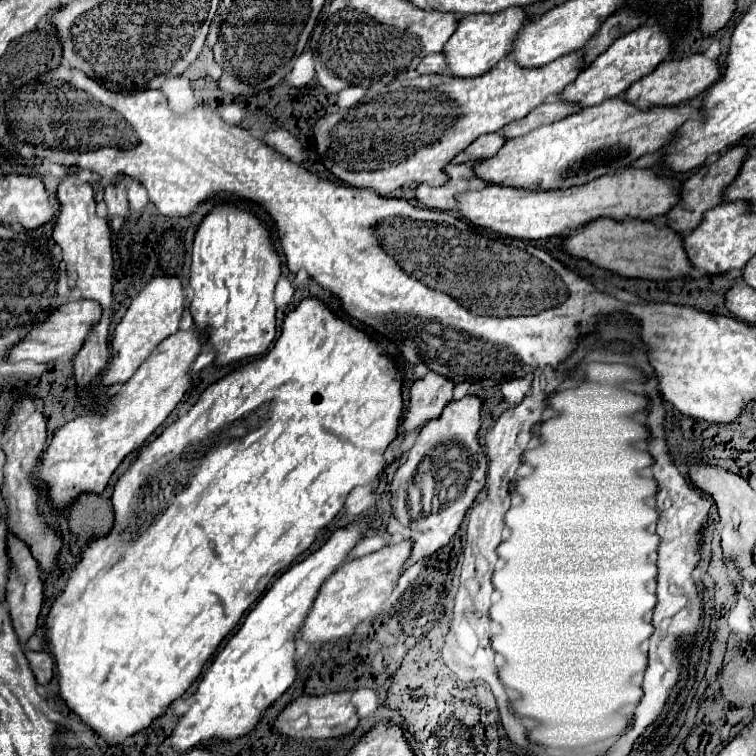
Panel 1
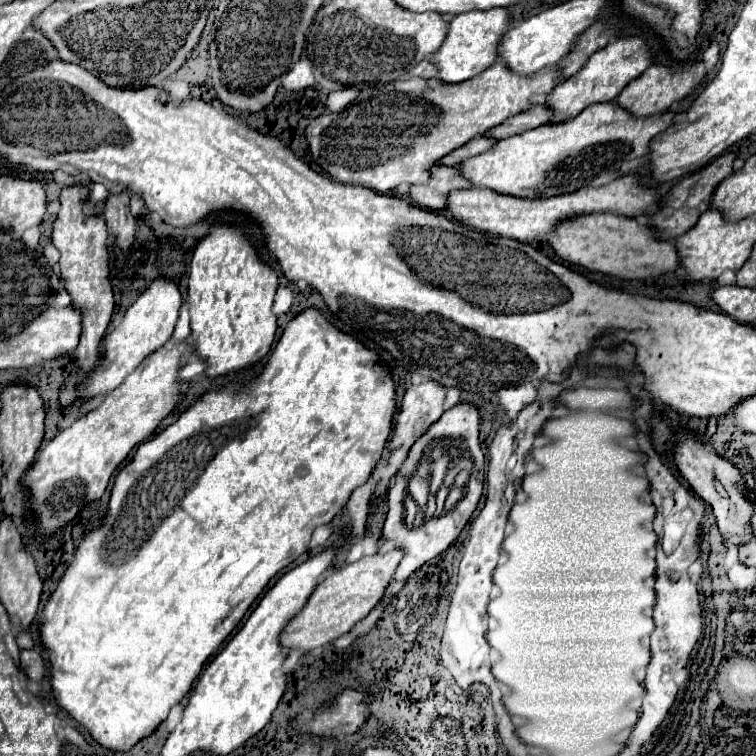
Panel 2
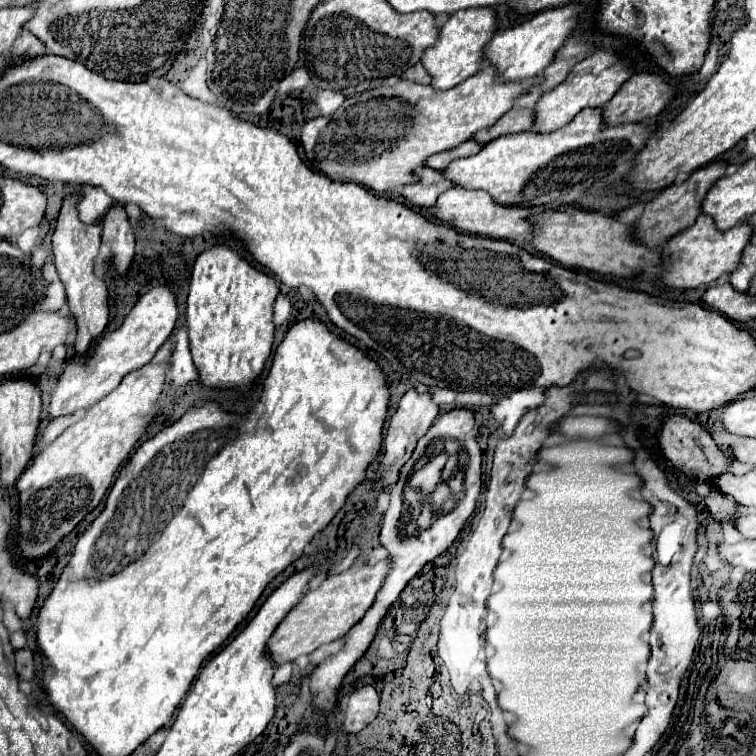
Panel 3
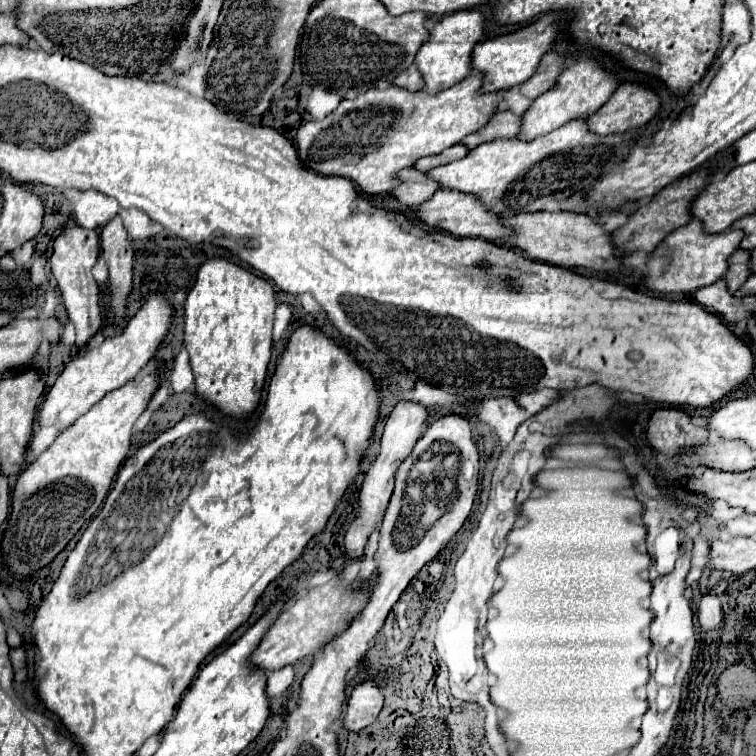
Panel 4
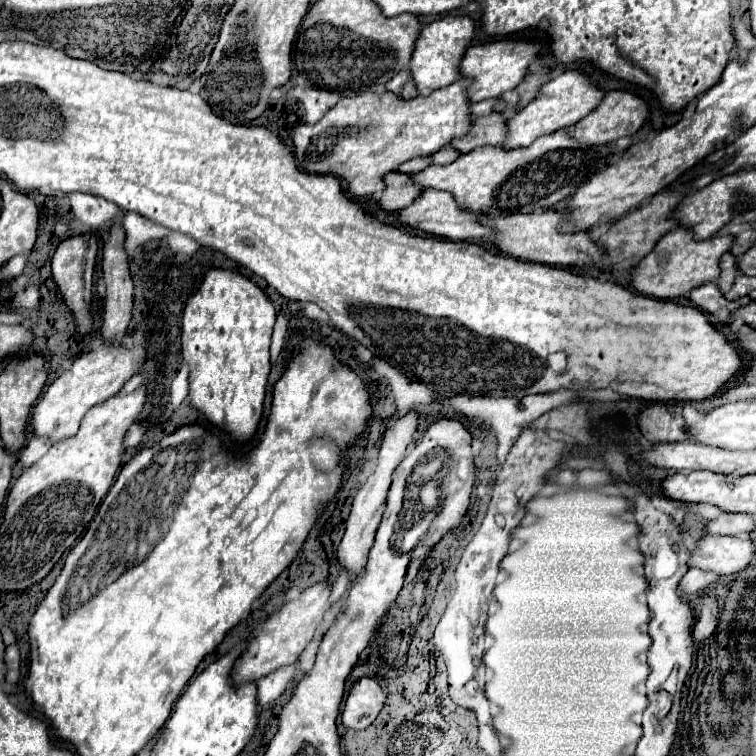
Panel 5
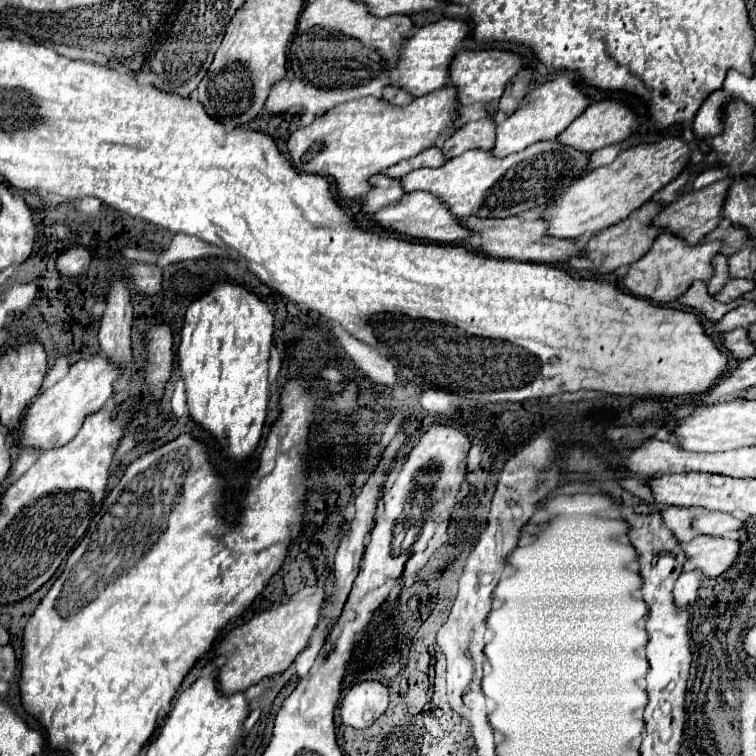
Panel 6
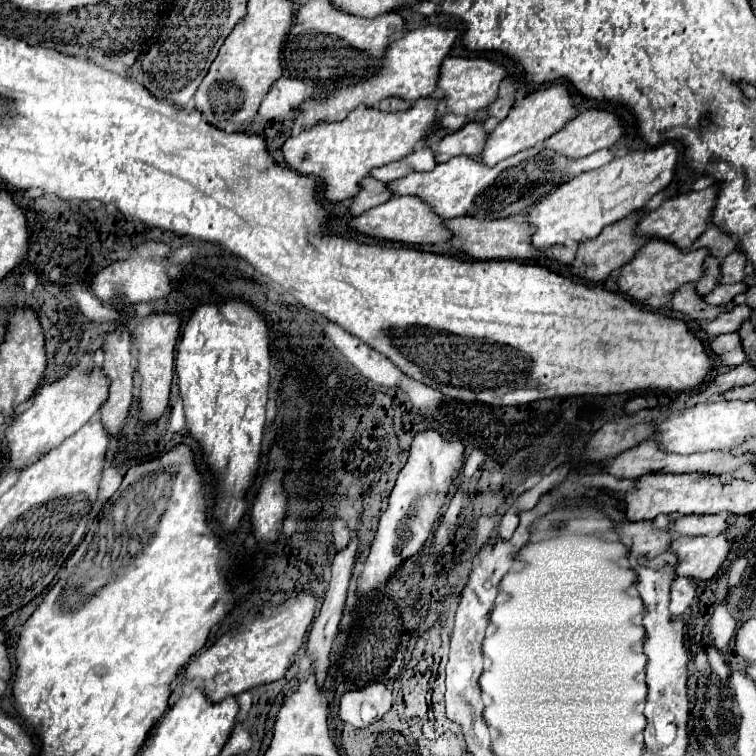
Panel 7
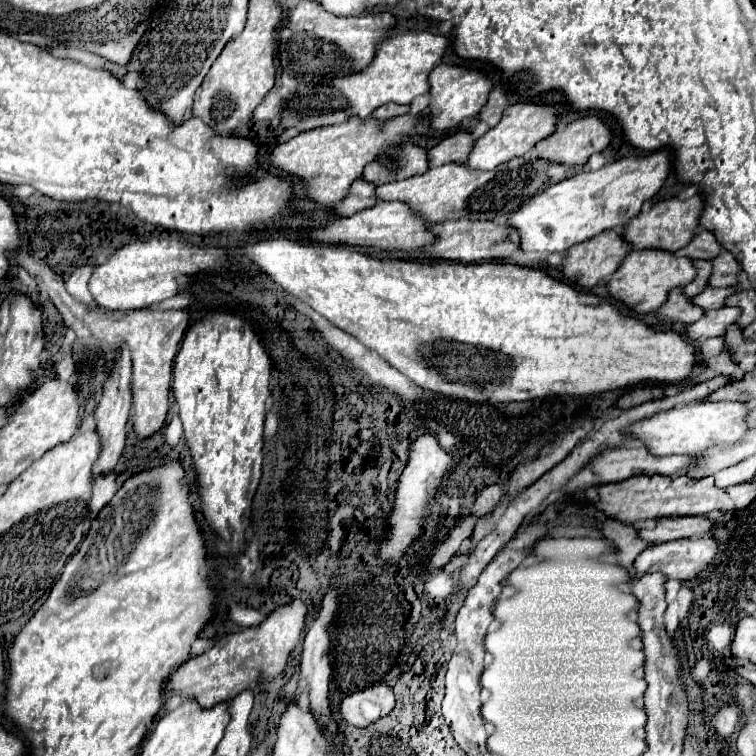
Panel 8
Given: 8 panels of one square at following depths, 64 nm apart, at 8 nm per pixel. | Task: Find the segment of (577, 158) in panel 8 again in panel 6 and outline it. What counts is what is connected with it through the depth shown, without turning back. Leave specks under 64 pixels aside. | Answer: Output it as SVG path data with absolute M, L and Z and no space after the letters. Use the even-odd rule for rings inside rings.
M602 100L602 102L590 104L584 110L584 114L580 114L564 132L560 132L556 136L556 142L570 146L570 148L576 148L580 152L596 152L604 146L618 144L624 138L628 138L634 122L636 122L636 114L626 104L620 104L616 100Z

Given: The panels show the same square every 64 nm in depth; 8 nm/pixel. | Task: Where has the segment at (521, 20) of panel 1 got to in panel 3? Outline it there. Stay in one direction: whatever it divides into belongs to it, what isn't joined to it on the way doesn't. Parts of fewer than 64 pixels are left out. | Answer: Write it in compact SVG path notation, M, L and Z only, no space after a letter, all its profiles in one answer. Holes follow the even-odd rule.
M468 8L452 14L446 24L440 26L438 40L424 50L422 66L430 74L430 86L436 90L448 90L468 76L474 76L482 68L482 50L496 32L496 16L490 8Z

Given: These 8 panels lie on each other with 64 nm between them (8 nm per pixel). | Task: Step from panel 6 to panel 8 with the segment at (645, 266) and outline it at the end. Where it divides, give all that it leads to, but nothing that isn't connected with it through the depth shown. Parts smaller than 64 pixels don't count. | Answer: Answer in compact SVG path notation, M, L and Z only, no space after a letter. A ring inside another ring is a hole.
M632 250L622 260L618 270L608 278L608 292L618 304L626 306L634 314L652 314L664 304L672 288L682 288L684 284L692 282L694 276L696 268L692 266L690 258L676 258L672 252L664 250Z

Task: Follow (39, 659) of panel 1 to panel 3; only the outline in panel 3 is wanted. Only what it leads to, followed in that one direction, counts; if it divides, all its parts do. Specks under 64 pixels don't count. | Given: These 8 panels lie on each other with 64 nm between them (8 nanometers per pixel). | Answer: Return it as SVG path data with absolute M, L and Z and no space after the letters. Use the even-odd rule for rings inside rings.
M16 650L16 672L20 680L32 680L34 678L34 656L30 650Z

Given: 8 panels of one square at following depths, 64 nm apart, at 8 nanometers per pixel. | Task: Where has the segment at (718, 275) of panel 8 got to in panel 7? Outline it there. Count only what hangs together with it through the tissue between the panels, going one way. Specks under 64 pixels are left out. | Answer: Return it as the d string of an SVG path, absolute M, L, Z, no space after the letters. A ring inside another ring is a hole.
M734 250L732 254L728 254L724 260L720 260L720 280L718 280L718 284L742 282L744 266L746 266L746 260L740 252Z

